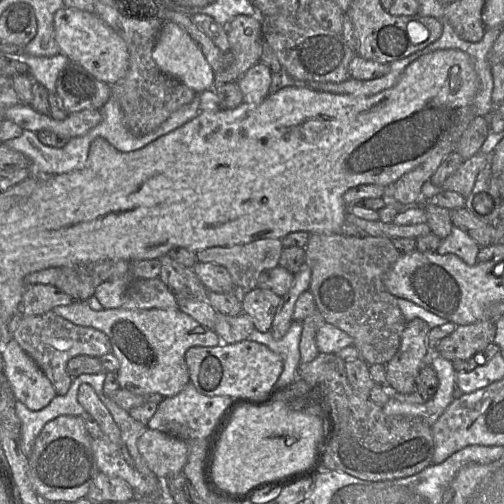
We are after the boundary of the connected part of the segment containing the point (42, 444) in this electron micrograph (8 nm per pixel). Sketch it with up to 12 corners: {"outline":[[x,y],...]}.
{"outline":[[80,416],[44,425],[28,477],[44,503],[86,497],[99,471]]}

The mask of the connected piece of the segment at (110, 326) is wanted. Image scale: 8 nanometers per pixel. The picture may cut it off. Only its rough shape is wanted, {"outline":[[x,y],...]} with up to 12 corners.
{"outline":[[180,309],[52,311],[109,338],[120,388],[177,395],[186,351],[222,343]]}

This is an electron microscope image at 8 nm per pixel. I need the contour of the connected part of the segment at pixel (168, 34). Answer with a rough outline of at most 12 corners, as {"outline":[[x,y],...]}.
{"outline":[[163,24],[152,51],[162,72],[198,94],[216,73],[183,28]]}

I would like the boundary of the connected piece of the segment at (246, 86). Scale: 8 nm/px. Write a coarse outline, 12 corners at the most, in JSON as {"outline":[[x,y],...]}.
{"outline":[[261,61],[238,81],[243,101],[269,95],[272,71]]}

